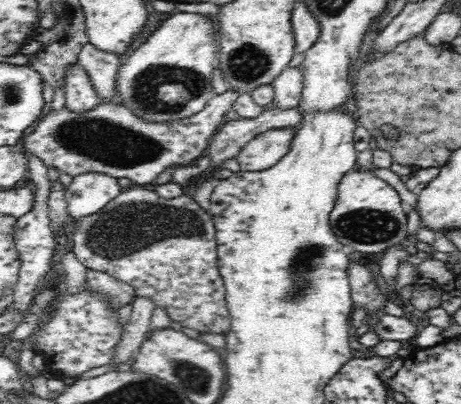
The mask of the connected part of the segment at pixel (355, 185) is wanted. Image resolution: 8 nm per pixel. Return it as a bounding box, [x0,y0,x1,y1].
[330,170,408,260]

